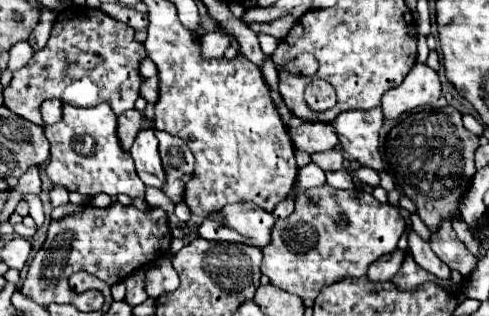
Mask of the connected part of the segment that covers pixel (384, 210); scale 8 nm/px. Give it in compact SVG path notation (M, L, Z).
M328 183L322 187L306 189L296 197L296 209L290 217L278 219L272 229L272 241L262 249L262 273L270 279L272 285L294 293L302 299L316 299L322 287L336 283L344 277L364 277L366 269L378 257L392 253L400 241L400 235L406 231L406 221L398 213L398 207L390 203L380 203L372 197L372 193L364 189L350 189L342 191L330 187Z

